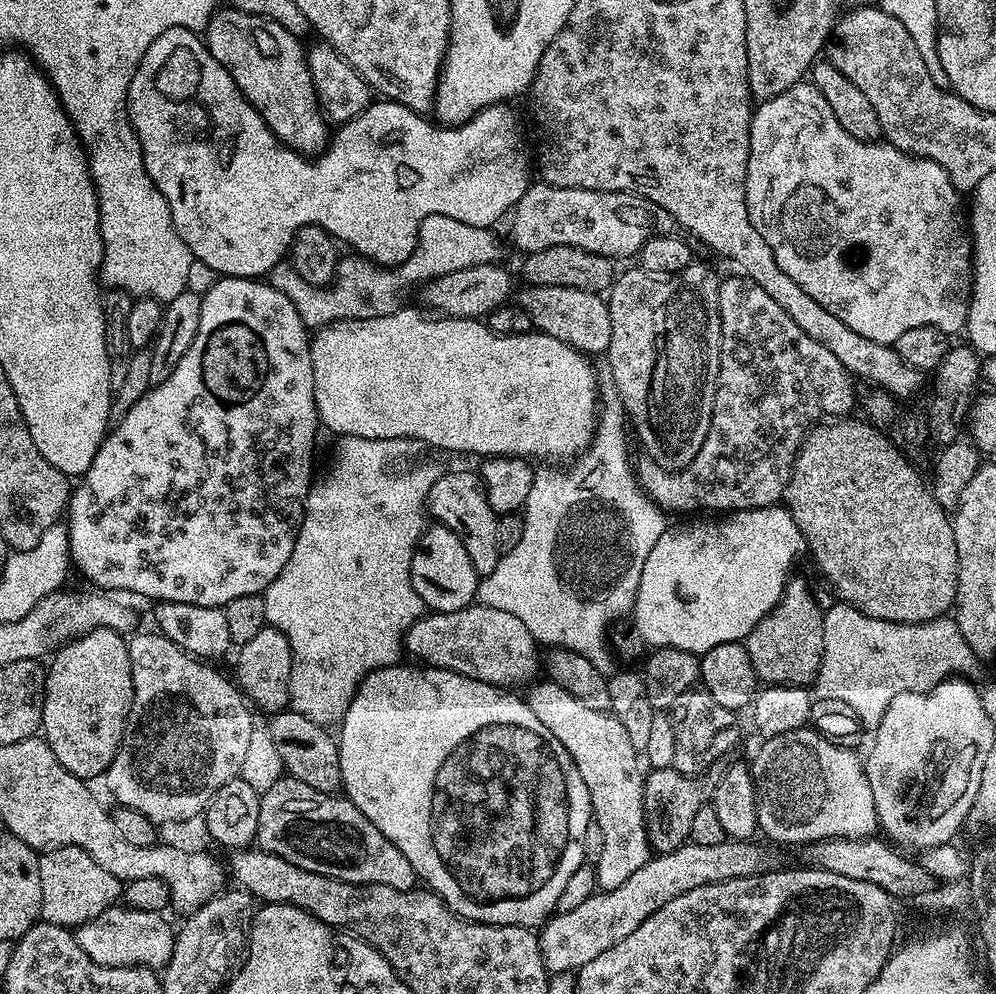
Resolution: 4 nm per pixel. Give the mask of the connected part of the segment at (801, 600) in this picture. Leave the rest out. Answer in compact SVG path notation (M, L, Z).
M799 574L793 575L784 586L779 602L764 615L754 626L754 630L746 638L746 647L750 654L750 662L756 671L757 681L769 684L799 684L808 686L816 679L816 671L822 662L822 650L824 649L824 612L816 605L808 584Z

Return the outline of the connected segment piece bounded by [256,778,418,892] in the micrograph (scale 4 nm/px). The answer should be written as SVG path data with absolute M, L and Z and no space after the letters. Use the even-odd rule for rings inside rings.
M281 778L270 786L260 797L258 812L258 834L256 844L263 851L278 854L278 858L286 858L286 862L294 862L294 866L302 866L302 870L310 870L314 874L322 874L330 878L338 878L347 884L377 884L378 886L394 886L394 890L413 891L417 887L418 877L414 866L406 862L406 854L358 810L351 800L340 794L319 792L314 786L306 786L306 782L298 782L291 778Z

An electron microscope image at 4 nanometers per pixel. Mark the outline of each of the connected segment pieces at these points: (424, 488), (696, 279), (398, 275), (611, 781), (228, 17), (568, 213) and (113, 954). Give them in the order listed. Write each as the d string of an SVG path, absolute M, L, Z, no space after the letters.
M342 436L338 443L340 449L332 474L321 484L313 483L304 500L304 520L290 562L286 562L282 574L262 594L267 623L286 634L290 642L291 711L306 714L306 718L325 726L343 720L357 688L371 672L401 663L404 635L418 617L425 615L422 598L412 585L412 555L418 551L416 520L426 516L430 486L442 474L442 468L436 464L416 464L413 468L392 465L399 462L400 456L411 454L414 448L411 440Z
M693 262L685 266L680 272L671 274L657 274L647 272L644 268L633 266L629 272L621 271L617 275L607 297L610 316L610 344L606 353L608 368L612 371L611 383L614 385L616 395L626 411L630 424L636 427L636 434L640 438L640 444L644 447L643 455L647 459L658 462L658 466L675 470L687 468L702 450L702 442L706 442L706 434L710 430L712 421L712 407L716 397L716 385L720 382L720 339L722 338L722 326L720 325L720 282L721 277L708 264Z
M430 214L430 218L422 222L414 254L405 264L377 266L371 260L363 258L345 259L339 265L339 271L331 285L320 287L306 282L292 266L281 262L277 268L272 269L270 282L296 304L298 314L304 324L309 326L327 326L340 320L382 318L394 314L407 301L404 299L415 284L423 286L454 270L497 263L501 259L500 240L494 233L492 228L466 226L466 222L459 216Z
M547 678L533 683L528 690L526 699L530 710L534 710L538 722L566 746L578 774L582 774L582 782L586 782L594 821L602 826L604 835L602 856L594 864L596 882L603 891L612 892L622 886L634 870L642 870L650 859L648 821L644 818L646 772L640 769L641 757L630 743L630 734L626 734L619 715L612 716L611 711L594 710L578 702L570 690L562 690L562 686Z
M231 6L223 8L213 12L206 29L210 54L231 72L240 93L256 107L256 113L285 146L309 158L323 152L328 147L330 124L316 98L301 41L278 26L278 22L240 12Z
M543 182L533 183L522 194L514 211L511 213L512 240L521 248L521 253L546 250L550 246L578 246L582 250L590 250L594 254L611 256L635 257L647 240L652 236L663 233L670 217L666 210L662 210L654 202L644 196L635 196L632 192L599 192L585 188L559 188L553 184Z
M113 906L98 914L98 918L81 924L75 929L74 935L82 950L86 950L86 954L90 954L90 958L102 966L135 966L160 970L171 958L176 941L174 928L164 918L158 912L143 912L133 908L125 910Z

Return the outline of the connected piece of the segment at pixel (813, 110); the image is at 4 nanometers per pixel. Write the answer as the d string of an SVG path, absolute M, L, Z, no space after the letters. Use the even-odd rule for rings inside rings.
M801 82L790 86L790 90L782 90L769 100L759 101L752 113L752 125L750 126L750 158L748 159L748 173L746 174L746 202L750 222L762 238L766 238L766 246L774 250L774 258L778 258L778 266L818 306L826 306L834 318L842 318L850 330L862 334L862 338L870 338L870 342L895 345L897 338L914 326L935 326L938 330L949 334L963 329L968 322L968 307L972 297L972 237L969 225L966 223L966 208L960 205L961 193L957 192L954 182L950 182L950 174L938 166L933 160L922 160L919 156L911 156L909 152L898 150L887 142L874 140L859 140L854 134L846 134L834 118L834 110L830 110L826 98L818 94L818 90L811 82Z

